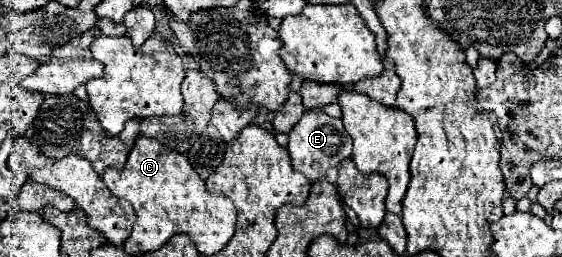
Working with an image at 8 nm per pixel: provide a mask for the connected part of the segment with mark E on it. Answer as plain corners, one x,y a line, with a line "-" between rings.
322,109
306,111
304,117
294,125
288,137
288,155
292,161
292,169
300,171
308,181
318,181
326,177
326,171
330,167
336,167
340,161
350,157
352,153
352,139
348,137
342,119
334,119
326,115

